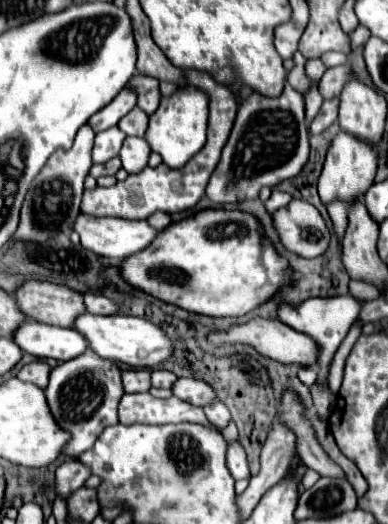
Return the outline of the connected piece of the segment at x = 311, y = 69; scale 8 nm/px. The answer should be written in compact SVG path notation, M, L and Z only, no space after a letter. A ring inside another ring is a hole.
M316 58L316 60L306 60L306 74L308 74L310 78L314 78L314 82L320 80L320 76L322 76L324 70L326 70L326 66L322 64L320 58Z

